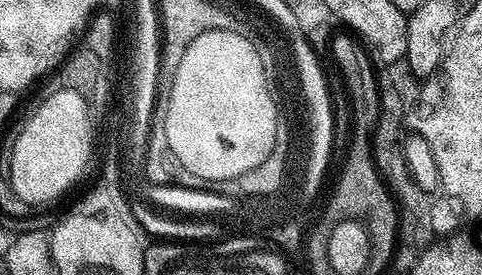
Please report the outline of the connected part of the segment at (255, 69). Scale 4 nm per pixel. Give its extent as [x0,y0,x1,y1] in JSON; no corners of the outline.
[165,30,277,183]

